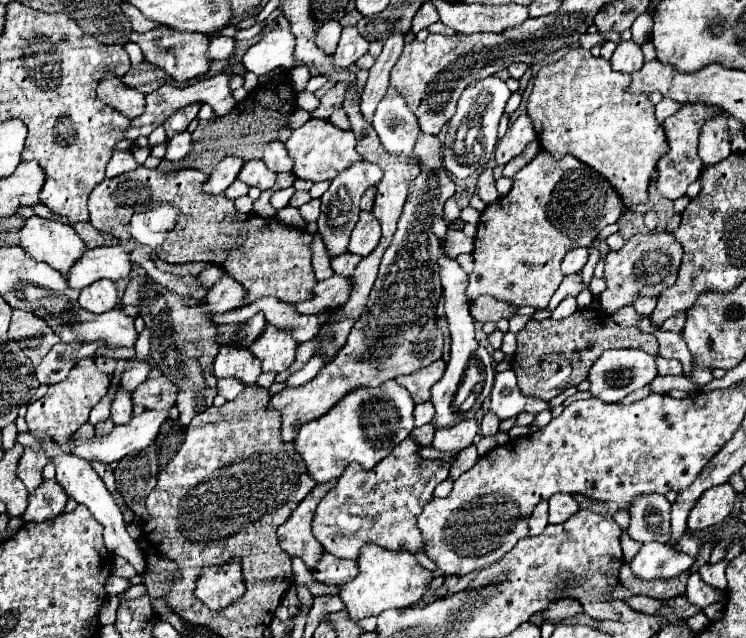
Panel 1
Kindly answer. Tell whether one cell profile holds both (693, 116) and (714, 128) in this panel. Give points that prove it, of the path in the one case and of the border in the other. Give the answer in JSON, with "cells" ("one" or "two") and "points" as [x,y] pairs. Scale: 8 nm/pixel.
{"cells":"two","points":[[705,166],[698,154],[700,130],[703,128],[706,120],[722,112]]}

